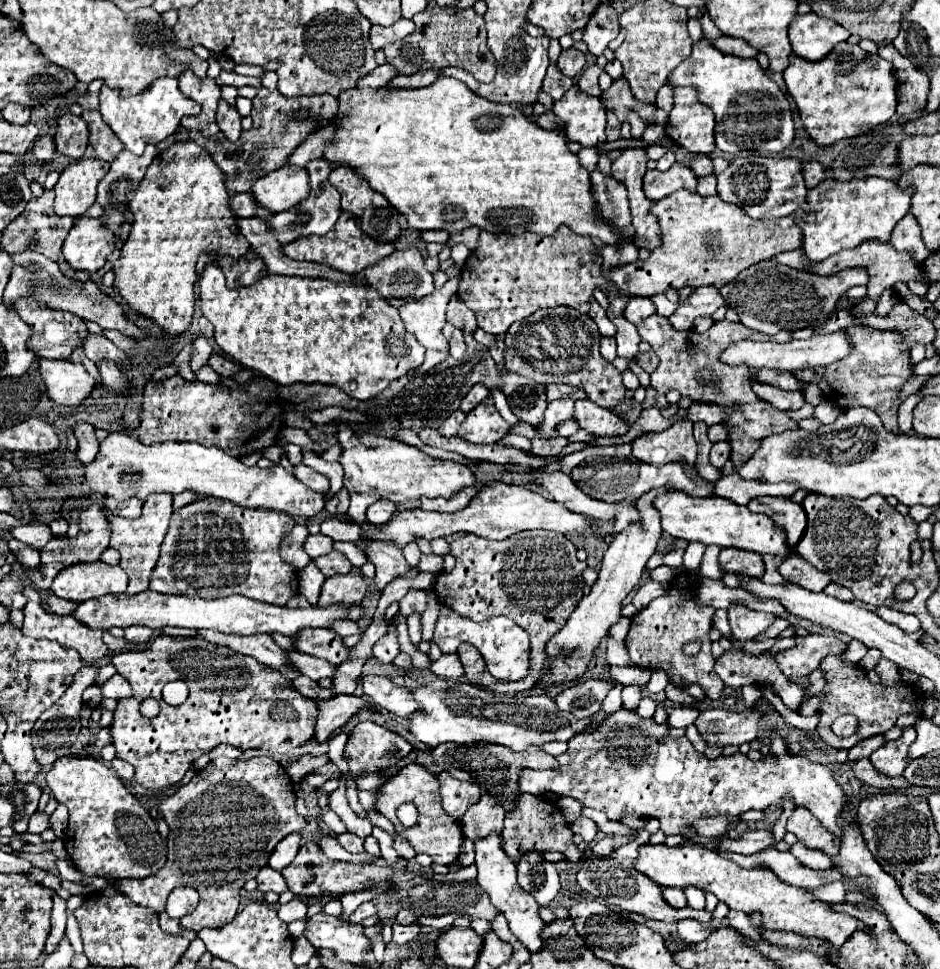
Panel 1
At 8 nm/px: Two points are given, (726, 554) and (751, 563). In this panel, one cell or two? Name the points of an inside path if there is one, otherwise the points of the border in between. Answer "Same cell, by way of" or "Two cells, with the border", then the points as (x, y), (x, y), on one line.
Same cell, by way of (738, 558)

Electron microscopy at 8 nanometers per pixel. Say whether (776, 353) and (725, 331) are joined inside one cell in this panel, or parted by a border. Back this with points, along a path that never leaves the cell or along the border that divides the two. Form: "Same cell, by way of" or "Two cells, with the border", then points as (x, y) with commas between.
Two cells, with the border (749, 371), (748, 366), (745, 365), (731, 366), (721, 362), (719, 354), (722, 354), (731, 344), (741, 340), (787, 343), (792, 339)

